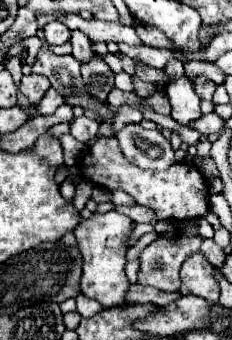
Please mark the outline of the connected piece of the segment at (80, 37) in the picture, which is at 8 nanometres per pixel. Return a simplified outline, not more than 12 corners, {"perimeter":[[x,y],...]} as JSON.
{"perimeter":[[74,29],[72,55],[80,63],[94,55],[84,31]]}

